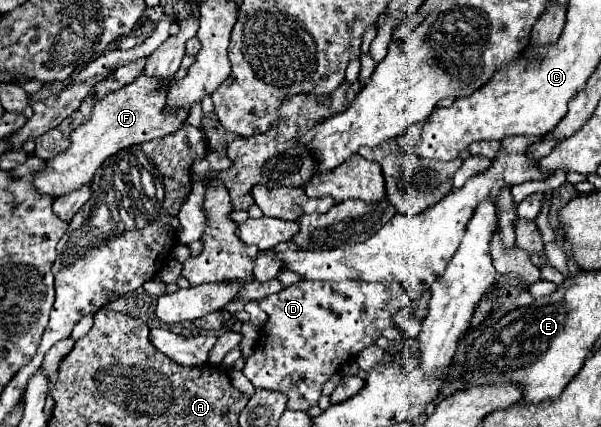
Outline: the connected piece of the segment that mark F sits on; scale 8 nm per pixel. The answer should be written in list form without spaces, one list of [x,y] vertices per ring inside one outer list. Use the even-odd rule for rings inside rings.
[[[142,73],[132,83],[124,85],[122,89],[112,91],[104,99],[96,101],[88,121],[82,123],[70,135],[70,147],[66,151],[58,153],[56,157],[48,159],[46,165],[36,173],[36,177],[32,181],[34,189],[40,195],[48,195],[54,199],[68,195],[84,185],[90,185],[96,169],[108,157],[112,157],[116,151],[178,131],[182,127],[182,123],[186,123],[190,109],[184,107],[184,109],[178,109],[178,111],[168,113],[168,115],[164,113],[166,95],[168,95],[170,85],[172,85],[172,81],[164,81],[160,77]],[[180,117],[182,117],[182,123],[180,123]]]

